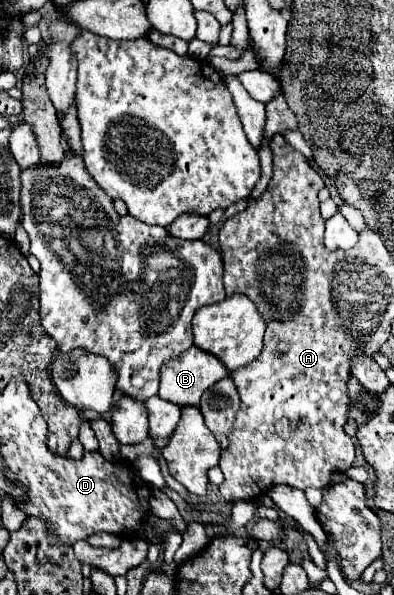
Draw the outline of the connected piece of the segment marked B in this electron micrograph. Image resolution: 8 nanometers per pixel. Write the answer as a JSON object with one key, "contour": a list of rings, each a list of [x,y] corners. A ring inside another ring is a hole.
{"contour":[[[190,347],[180,357],[172,359],[172,361],[168,361],[168,365],[164,365],[164,373],[160,375],[158,395],[166,401],[180,405],[180,407],[198,405],[204,391],[210,389],[214,383],[218,383],[224,377],[228,377],[228,369],[224,367],[224,363],[216,355],[212,355],[200,347]]]}

